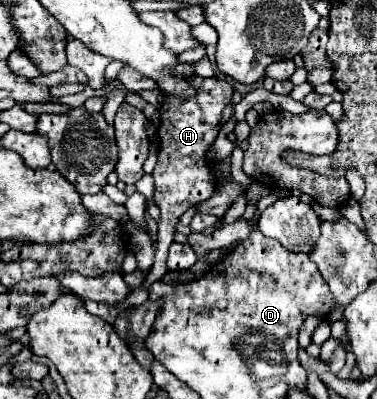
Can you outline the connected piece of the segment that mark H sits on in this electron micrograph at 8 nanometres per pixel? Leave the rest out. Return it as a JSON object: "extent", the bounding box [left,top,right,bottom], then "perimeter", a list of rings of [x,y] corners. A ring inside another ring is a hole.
{"extent":[141,76,233,290],"perimeter":[[[193,76],[193,86],[197,86],[197,98],[189,98],[189,102],[177,102],[177,98],[165,96],[165,102],[159,106],[161,126],[159,126],[159,160],[153,170],[155,176],[155,204],[161,210],[161,222],[157,230],[159,246],[155,252],[155,264],[141,284],[143,290],[157,280],[161,280],[167,272],[165,254],[169,244],[173,242],[173,228],[179,222],[179,216],[187,212],[197,202],[203,202],[213,196],[213,186],[217,186],[215,176],[211,174],[211,166],[205,160],[205,152],[215,142],[221,124],[221,112],[231,102],[233,88],[229,82],[219,78],[199,78]]]}

